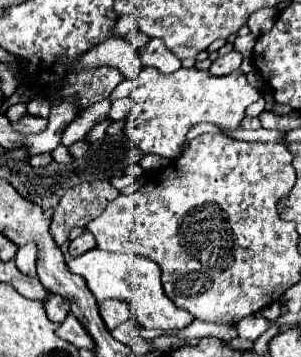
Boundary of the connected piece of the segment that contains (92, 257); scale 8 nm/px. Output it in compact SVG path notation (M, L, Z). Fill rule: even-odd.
M91 249L79 257L73 257L67 263L71 273L77 273L85 279L87 287L91 289L91 293L95 295L97 301L103 299L123 299L129 303L129 307L133 309L137 321L145 327L145 329L181 329L187 327L193 317L175 307L175 303L171 303L163 291L161 285L161 271L159 265L153 263L147 257L141 255L125 255L125 253L111 253L111 251L103 251L103 249Z

